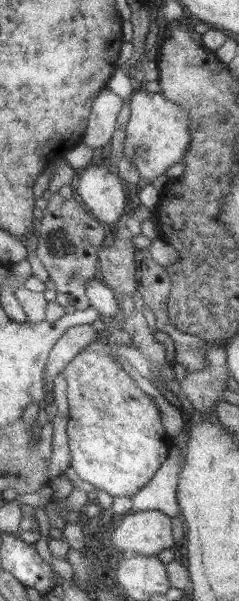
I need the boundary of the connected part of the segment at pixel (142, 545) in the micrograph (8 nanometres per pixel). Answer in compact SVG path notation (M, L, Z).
M152 510L126 514L110 533L112 547L125 556L156 556L174 544L169 518L164 513Z

